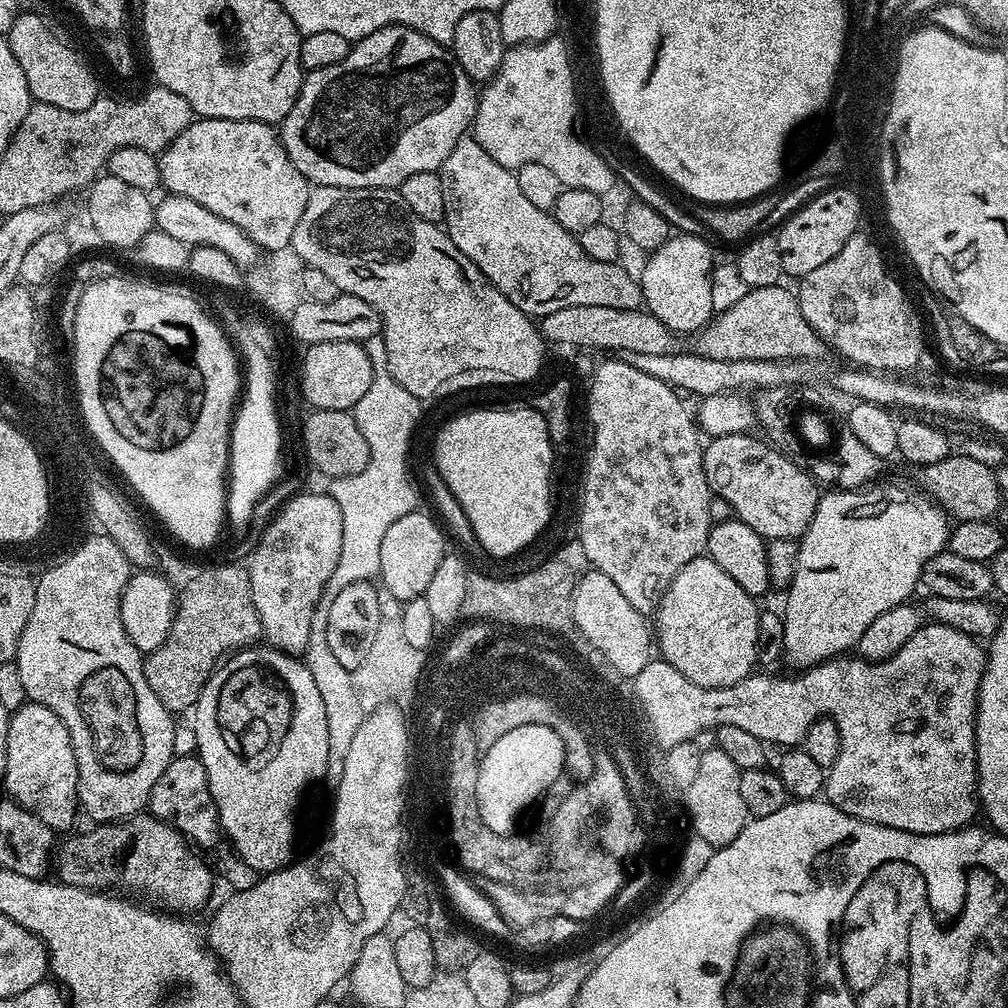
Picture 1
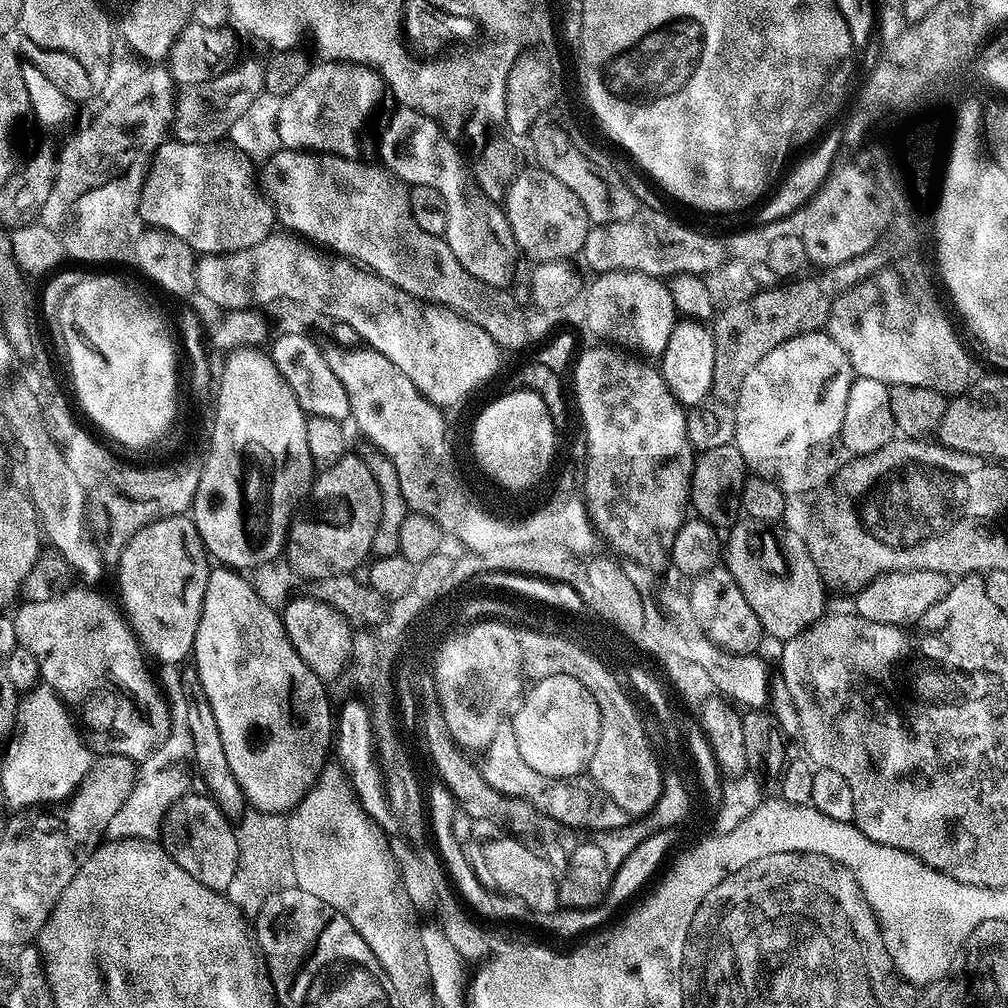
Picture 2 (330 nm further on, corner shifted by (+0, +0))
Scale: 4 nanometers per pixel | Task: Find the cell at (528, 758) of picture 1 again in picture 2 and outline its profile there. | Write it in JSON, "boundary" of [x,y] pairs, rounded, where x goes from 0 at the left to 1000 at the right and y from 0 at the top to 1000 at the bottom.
{"boundary":[[[538,673],[523,684],[506,718],[522,757],[543,770],[571,772],[580,765],[595,735],[597,713],[593,696],[572,673]]]}

